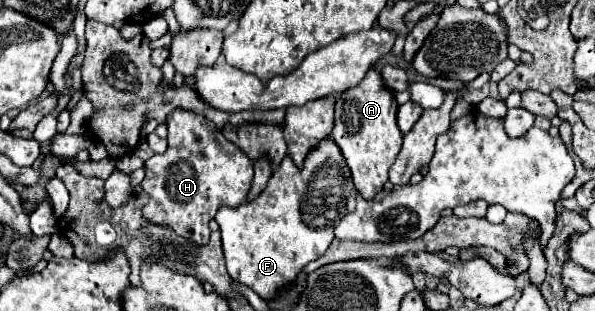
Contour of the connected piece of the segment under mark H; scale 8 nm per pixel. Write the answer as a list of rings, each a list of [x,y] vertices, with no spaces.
[[[184,108],[172,110],[166,118],[166,124],[168,124],[168,150],[164,154],[154,154],[144,164],[146,178],[142,180],[142,188],[144,192],[150,194],[150,202],[144,206],[142,212],[146,220],[154,224],[166,224],[176,234],[190,238],[196,244],[206,244],[210,238],[208,222],[216,216],[216,210],[222,204],[238,206],[246,200],[248,188],[252,184],[254,164],[248,158],[248,154],[244,154],[244,150],[240,150],[236,144],[228,142],[228,138],[214,124],[210,124],[210,120],[192,110]]]

